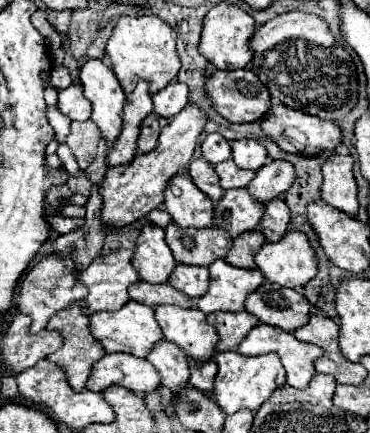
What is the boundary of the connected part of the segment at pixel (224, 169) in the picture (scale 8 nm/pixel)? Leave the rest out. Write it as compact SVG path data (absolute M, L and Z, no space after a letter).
M227 159L227 161L219 163L219 165L215 165L215 171L217 171L219 179L221 179L221 187L223 187L223 189L247 187L249 181L255 177L255 171L239 169L233 159Z

